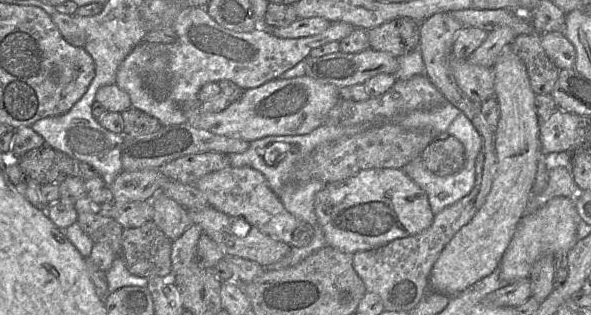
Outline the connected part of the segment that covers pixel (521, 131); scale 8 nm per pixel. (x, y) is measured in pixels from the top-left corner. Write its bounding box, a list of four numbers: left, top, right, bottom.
[428,45,540,297]

